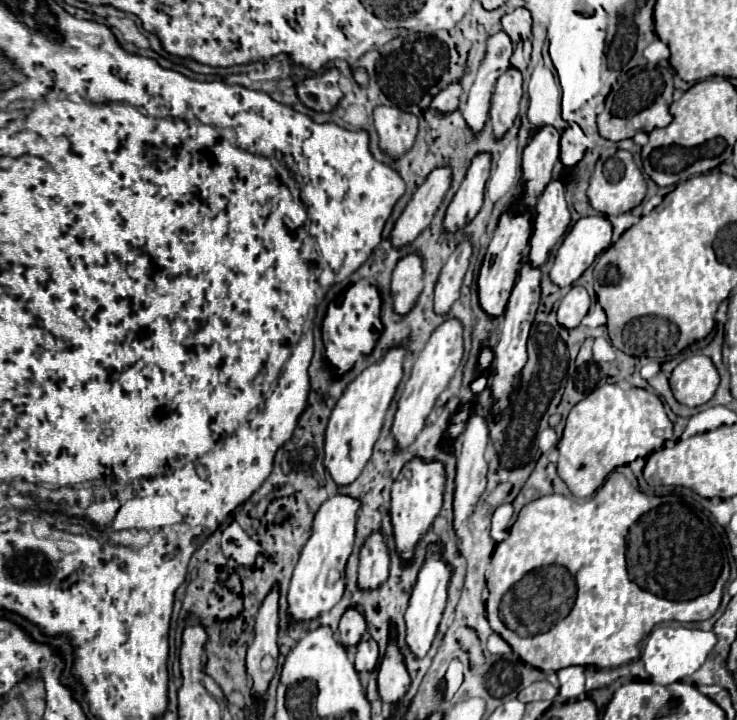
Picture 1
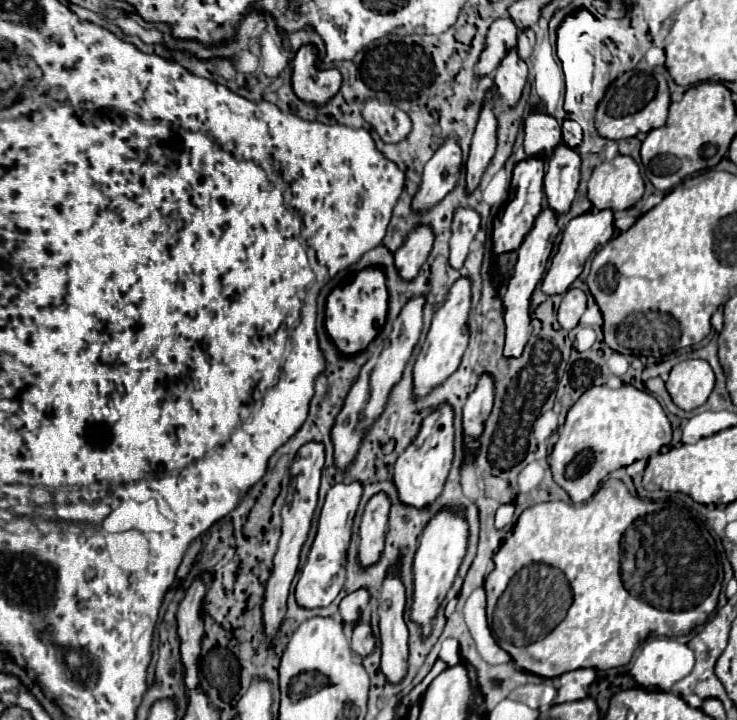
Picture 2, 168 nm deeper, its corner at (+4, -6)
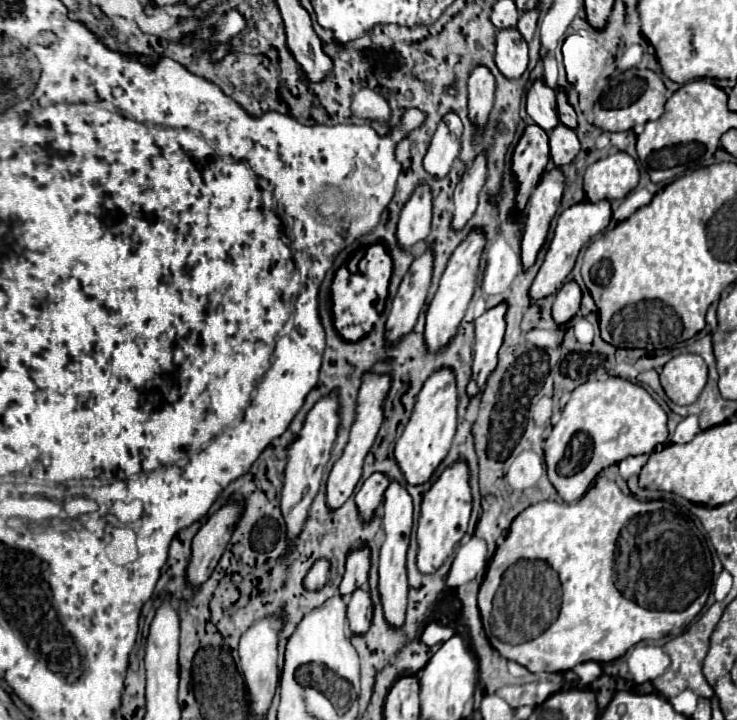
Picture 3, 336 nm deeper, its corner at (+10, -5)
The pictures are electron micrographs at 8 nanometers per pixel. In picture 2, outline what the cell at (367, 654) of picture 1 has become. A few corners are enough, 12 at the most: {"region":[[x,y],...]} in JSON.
{"region":[[356,622],[350,644],[362,658],[376,640],[368,622]]}

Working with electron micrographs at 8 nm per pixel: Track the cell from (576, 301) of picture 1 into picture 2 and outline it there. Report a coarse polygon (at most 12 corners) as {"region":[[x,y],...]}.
{"region":[[570,288],[558,308],[558,322],[570,330],[586,310],[586,294]]}

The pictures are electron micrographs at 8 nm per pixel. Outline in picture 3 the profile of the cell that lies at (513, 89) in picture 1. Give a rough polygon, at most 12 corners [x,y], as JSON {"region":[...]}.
{"region":[[518,29],[496,37],[496,67],[518,79],[528,67],[528,45]]}

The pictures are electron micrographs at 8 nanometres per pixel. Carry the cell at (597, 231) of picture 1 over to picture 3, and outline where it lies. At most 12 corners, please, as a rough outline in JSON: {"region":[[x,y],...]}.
{"region":[[610,203],[562,211],[530,297],[556,293],[580,249],[610,223]]}

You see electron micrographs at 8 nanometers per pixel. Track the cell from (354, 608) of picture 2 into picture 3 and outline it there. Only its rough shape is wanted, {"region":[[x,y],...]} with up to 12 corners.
{"region":[[370,551],[348,555],[340,595],[352,595],[368,581]]}

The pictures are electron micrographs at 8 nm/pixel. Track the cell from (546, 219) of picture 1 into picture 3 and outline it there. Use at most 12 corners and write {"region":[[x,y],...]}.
{"region":[[564,125],[548,133],[554,167],[570,165],[580,151],[576,133]]}

